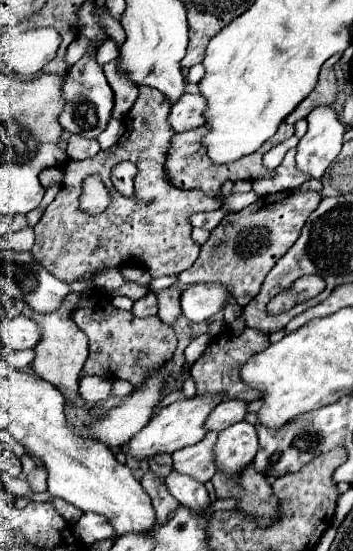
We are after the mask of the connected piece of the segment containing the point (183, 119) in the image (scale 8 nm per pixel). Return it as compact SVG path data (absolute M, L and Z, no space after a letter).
M183 94L177 104L171 106L169 124L175 132L185 132L191 128L203 126L203 96L199 94Z

